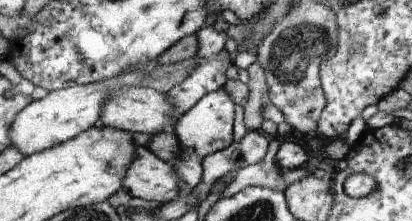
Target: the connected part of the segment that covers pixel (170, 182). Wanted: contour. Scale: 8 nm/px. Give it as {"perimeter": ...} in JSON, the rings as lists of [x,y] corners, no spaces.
{"perimeter":[[[147,147],[136,150],[134,161],[127,169],[123,190],[131,197],[171,202],[181,196],[179,175],[171,163],[160,159]]]}

